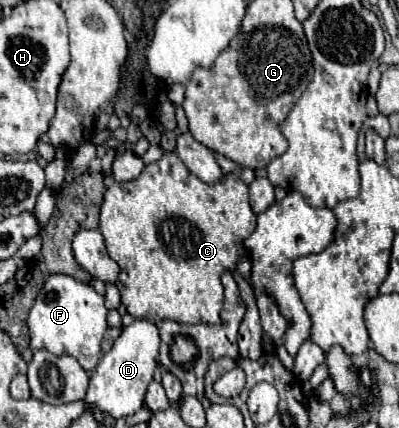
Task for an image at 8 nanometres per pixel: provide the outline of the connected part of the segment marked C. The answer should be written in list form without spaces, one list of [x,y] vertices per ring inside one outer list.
[[[163,153],[157,163],[145,165],[141,177],[135,181],[115,181],[109,185],[101,205],[99,231],[105,237],[105,247],[111,259],[121,267],[115,285],[121,291],[121,303],[127,307],[127,313],[135,319],[149,319],[151,323],[171,319],[185,325],[219,325],[219,313],[225,299],[221,273],[235,271],[239,257],[247,255],[243,241],[253,233],[257,225],[255,219],[257,217],[251,213],[249,205],[247,185],[239,177],[229,173],[221,183],[207,185],[197,179],[175,153]]]

